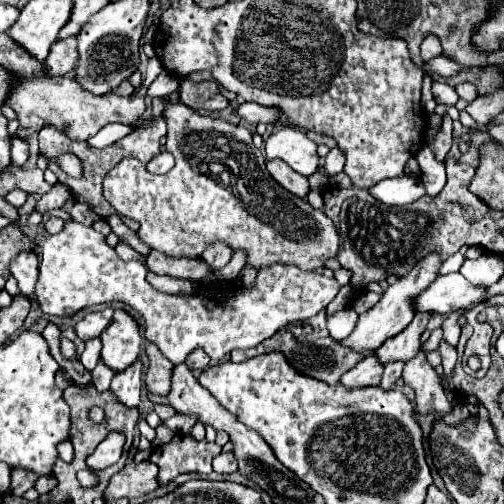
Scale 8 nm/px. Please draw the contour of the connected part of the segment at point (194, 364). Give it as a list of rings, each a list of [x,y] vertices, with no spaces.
[[[198,348],[198,350],[194,350],[194,352],[190,352],[190,356],[186,358],[186,362],[184,362],[190,370],[194,370],[194,368],[198,368],[198,370],[204,370],[208,364],[210,364],[210,358],[206,356],[206,352],[202,350],[202,348]]]

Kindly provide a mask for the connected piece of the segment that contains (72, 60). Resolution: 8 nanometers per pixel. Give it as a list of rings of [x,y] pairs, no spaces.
[[[76,36],[66,40],[58,40],[52,44],[50,54],[46,58],[46,74],[48,76],[64,76],[74,70],[78,52],[76,52]]]

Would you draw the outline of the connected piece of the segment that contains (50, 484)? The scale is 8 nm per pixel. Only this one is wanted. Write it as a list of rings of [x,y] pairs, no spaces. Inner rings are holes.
[[[52,474],[40,476],[40,478],[36,480],[36,484],[34,484],[34,488],[36,488],[38,494],[46,494],[46,492],[50,492],[54,486],[56,486],[56,478],[54,478]]]

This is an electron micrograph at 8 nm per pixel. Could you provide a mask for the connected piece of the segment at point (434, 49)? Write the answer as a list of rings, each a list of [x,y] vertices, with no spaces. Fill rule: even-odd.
[[[429,34],[422,42],[420,46],[420,52],[422,56],[422,60],[424,62],[428,62],[428,60],[432,60],[434,56],[439,56],[442,54],[442,46],[440,41],[433,34]]]

